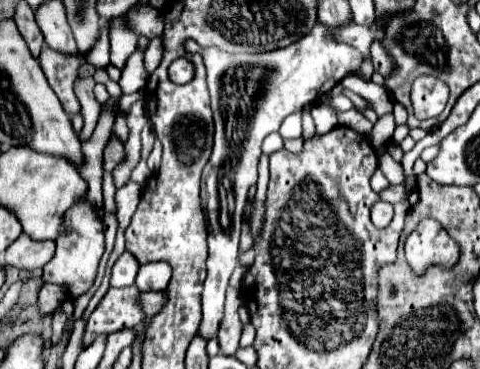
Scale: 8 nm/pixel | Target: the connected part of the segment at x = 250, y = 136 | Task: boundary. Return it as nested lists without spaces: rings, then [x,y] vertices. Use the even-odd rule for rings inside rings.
[[[317,24],[295,44],[263,54],[229,54],[213,46],[201,48],[215,120],[213,154],[201,178],[201,206],[209,234],[207,280],[203,284],[203,320],[199,328],[199,334],[205,338],[213,338],[217,334],[223,318],[225,290],[237,266],[247,192],[257,182],[257,162],[263,138],[279,130],[285,116],[299,112],[305,104],[325,96],[335,84],[363,64],[361,52],[349,44],[333,42],[331,32],[333,28]]]

